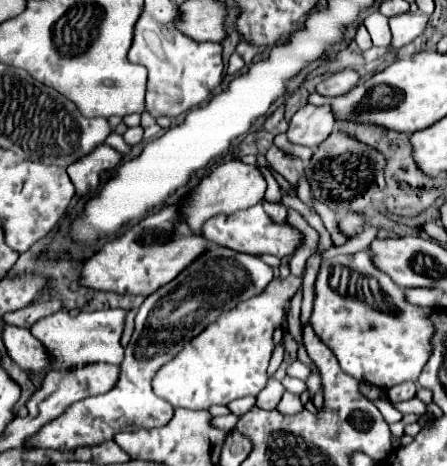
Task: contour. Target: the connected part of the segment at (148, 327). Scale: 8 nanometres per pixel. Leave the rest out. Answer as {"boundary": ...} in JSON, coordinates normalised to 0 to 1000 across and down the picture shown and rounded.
{"boundary":[[[474,526],[465,543],[407,582],[398,599],[380,603],[371,616],[358,616],[313,655],[304,706],[282,745],[282,766],[268,783],[273,805],[260,830],[237,848],[215,848],[166,865],[166,873],[152,873],[130,899],[94,916],[94,925],[72,933],[58,951],[103,964],[166,964],[179,955],[233,951],[268,925],[309,925],[371,912],[389,891],[389,873],[349,852],[340,839],[336,822],[345,796],[353,796],[362,779],[376,779],[434,719],[452,715],[465,693],[488,685],[497,667],[510,667],[541,642],[559,642],[559,633],[586,624],[586,616],[595,616],[609,594],[609,577],[586,556],[555,543],[528,543],[510,530]]]}

